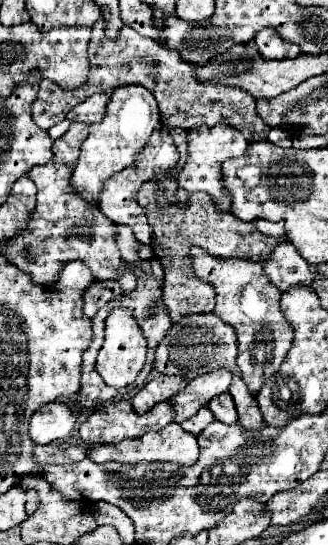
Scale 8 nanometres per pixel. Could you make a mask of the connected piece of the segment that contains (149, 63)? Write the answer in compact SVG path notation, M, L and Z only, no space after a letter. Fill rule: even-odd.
M99 18L97 24L93 26L93 36L89 44L89 58L91 58L91 74L87 84L75 88L75 90L65 90L65 92L55 92L55 84L49 80L41 80L41 88L37 94L37 100L33 102L33 122L41 130L49 130L53 124L65 120L65 114L81 104L85 98L97 94L97 92L107 92L117 86L125 84L143 84L151 90L155 90L159 108L161 108L161 120L163 124L171 128L183 128L191 130L199 124L207 126L219 126L219 124L229 124L245 136L247 142L261 142L267 140L269 126L261 122L261 118L255 112L255 98L249 96L249 92L241 88L231 88L231 86L215 86L215 84L199 84L193 66L189 62L183 62L177 52L161 46L159 42L145 38L131 30L129 26L121 28L121 34L117 38L105 38L103 26L105 20Z

